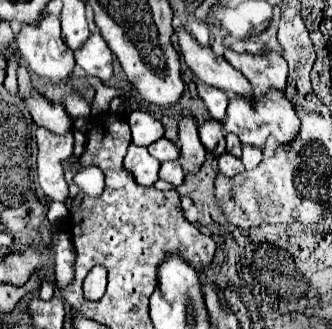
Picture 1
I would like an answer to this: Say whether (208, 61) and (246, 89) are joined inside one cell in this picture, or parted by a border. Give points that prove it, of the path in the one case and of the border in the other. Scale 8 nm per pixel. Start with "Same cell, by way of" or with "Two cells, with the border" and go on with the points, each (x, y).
Same cell, by way of (228, 74)

